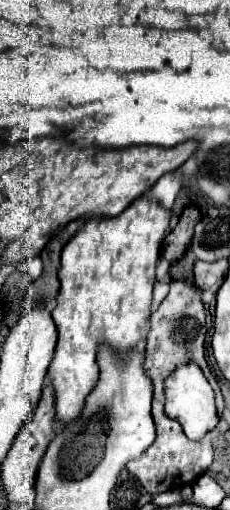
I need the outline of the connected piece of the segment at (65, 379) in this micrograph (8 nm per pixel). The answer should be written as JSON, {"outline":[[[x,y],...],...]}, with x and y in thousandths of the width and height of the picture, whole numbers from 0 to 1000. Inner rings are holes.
{"outline":[[[613,384],[517,424],[387,427],[274,486],[257,525],[265,565],[222,612],[257,667],[213,718],[239,761],[248,843],[352,812],[370,776],[422,753],[422,675],[457,671],[491,686],[552,690],[613,667],[613,643],[648,624],[674,518],[735,435],[743,412],[683,392]]]}

